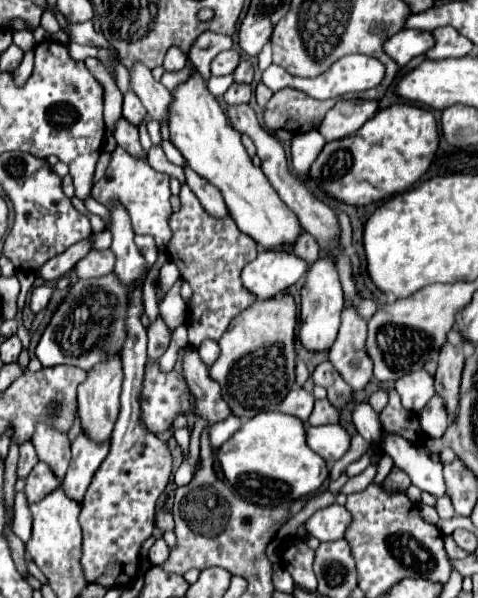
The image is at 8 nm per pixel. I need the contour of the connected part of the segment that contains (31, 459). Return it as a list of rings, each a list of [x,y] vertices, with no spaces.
[[[23,442],[23,444],[21,444],[21,458],[19,458],[17,474],[19,474],[19,476],[27,476],[37,462],[39,462],[39,458],[37,458],[37,454],[35,454],[33,444],[31,444],[31,442]]]

